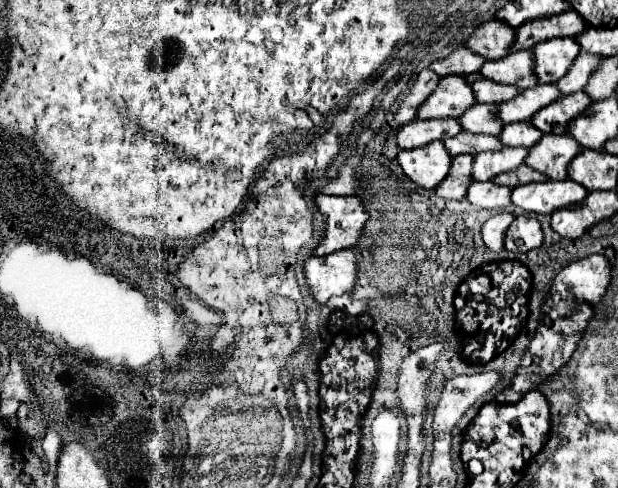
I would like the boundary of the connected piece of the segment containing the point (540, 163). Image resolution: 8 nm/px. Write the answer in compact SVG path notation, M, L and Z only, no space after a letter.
M544 135L528 153L526 157L526 165L534 167L540 173L546 173L550 179L568 179L568 165L572 163L572 159L582 151L580 143L576 143L576 139L572 139L572 135Z

